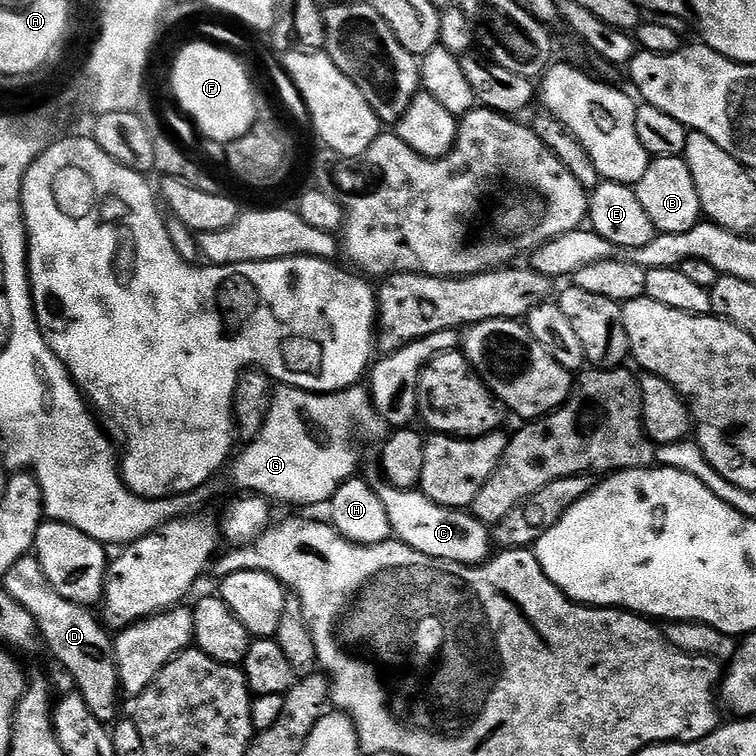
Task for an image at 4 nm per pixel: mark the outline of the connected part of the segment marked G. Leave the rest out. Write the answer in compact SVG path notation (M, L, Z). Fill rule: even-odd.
M287 386L279 387L271 397L269 401L269 408L265 422L263 422L263 428L259 435L255 437L253 441L249 441L245 446L244 450L235 457L232 468L232 480L240 488L239 491L249 492L255 495L260 495L264 499L278 504L282 502L284 504L290 502L296 506L320 506L325 505L332 499L334 493L339 490L342 484L348 479L351 479L357 472L355 472L358 466L358 458L352 448L354 446L354 438L356 434L362 431L364 428L370 426L376 422L376 415L372 410L371 397L369 391L362 386L353 386L346 388L340 392L334 393L310 393L302 391L300 388L290 388Z

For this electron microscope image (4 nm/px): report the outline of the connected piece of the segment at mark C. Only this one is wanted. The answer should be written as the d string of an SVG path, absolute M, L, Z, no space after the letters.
M379 467L364 470L363 479L372 488L378 489L382 506L386 506L386 518L390 518L393 537L403 542L404 547L418 550L420 556L442 558L450 564L482 564L489 559L494 548L489 525L477 520L471 511L438 506L438 502L426 498L422 491L382 483Z

